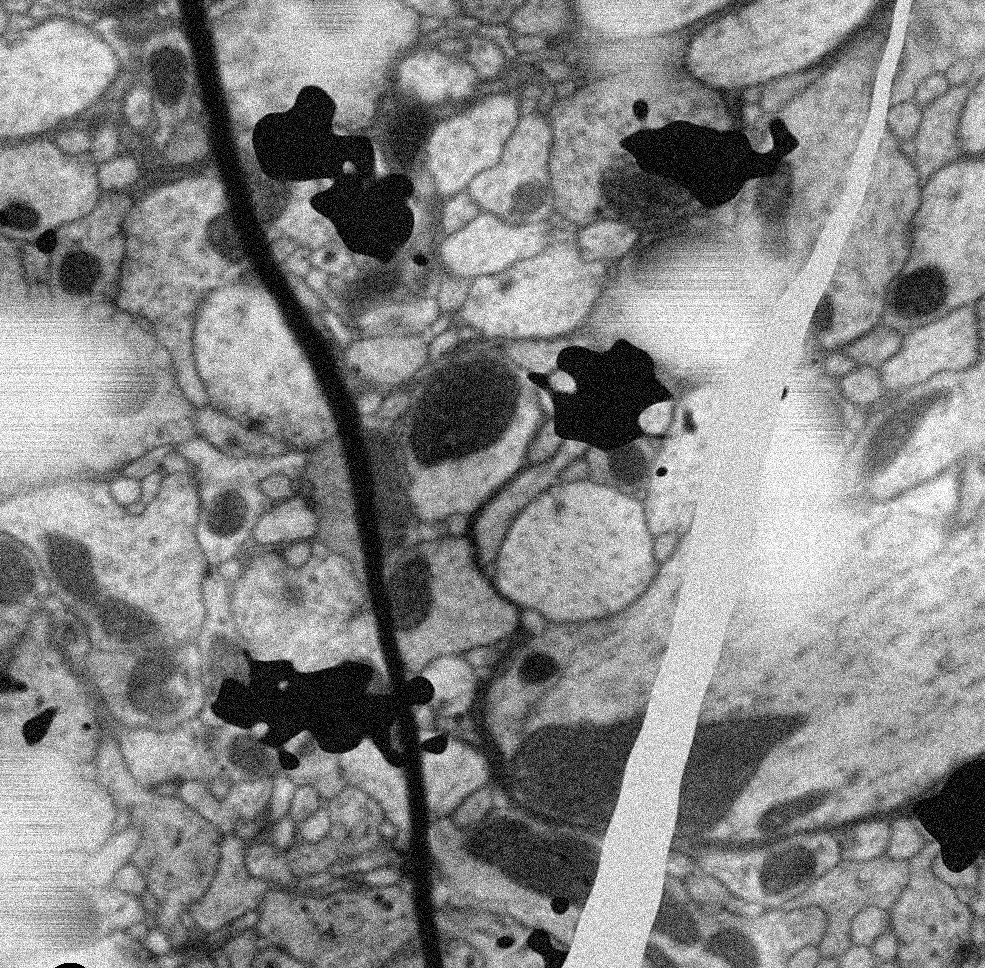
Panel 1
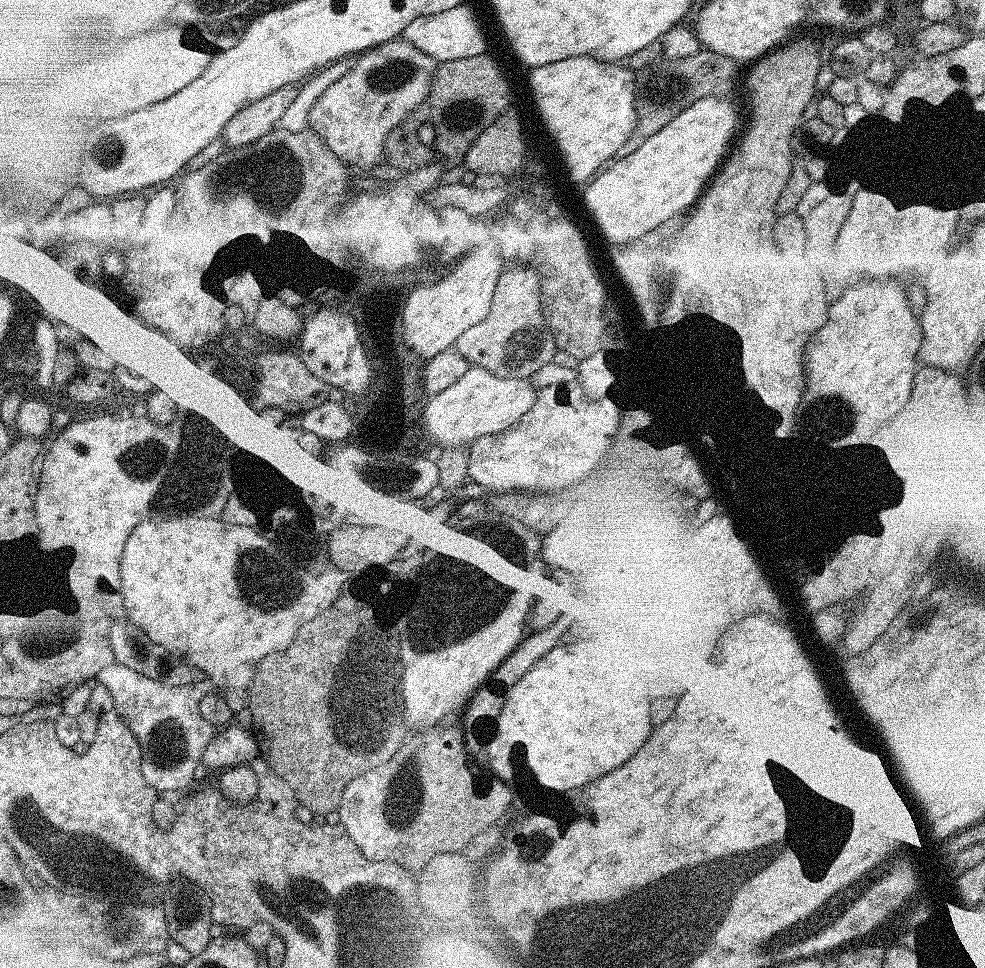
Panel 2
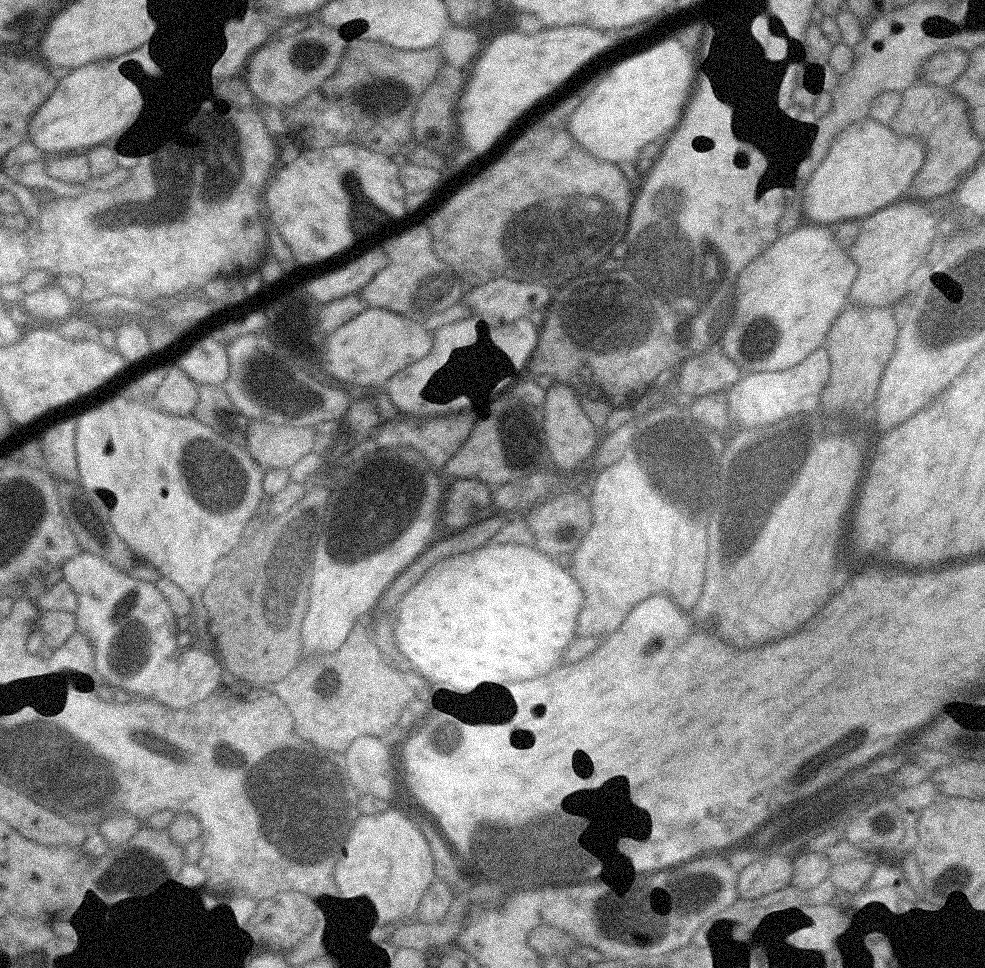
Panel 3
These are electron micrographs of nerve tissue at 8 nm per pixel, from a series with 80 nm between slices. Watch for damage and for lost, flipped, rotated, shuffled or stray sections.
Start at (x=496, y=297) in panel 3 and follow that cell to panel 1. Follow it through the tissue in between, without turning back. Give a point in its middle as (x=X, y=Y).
(x=609, y=241)

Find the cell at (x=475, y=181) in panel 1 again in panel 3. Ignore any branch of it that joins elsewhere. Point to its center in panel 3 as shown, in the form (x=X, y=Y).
(x=416, y=283)

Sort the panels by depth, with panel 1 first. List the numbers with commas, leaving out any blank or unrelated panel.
1, 2, 3

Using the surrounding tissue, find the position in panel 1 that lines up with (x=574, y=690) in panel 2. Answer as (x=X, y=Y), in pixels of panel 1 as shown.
(x=574, y=528)

